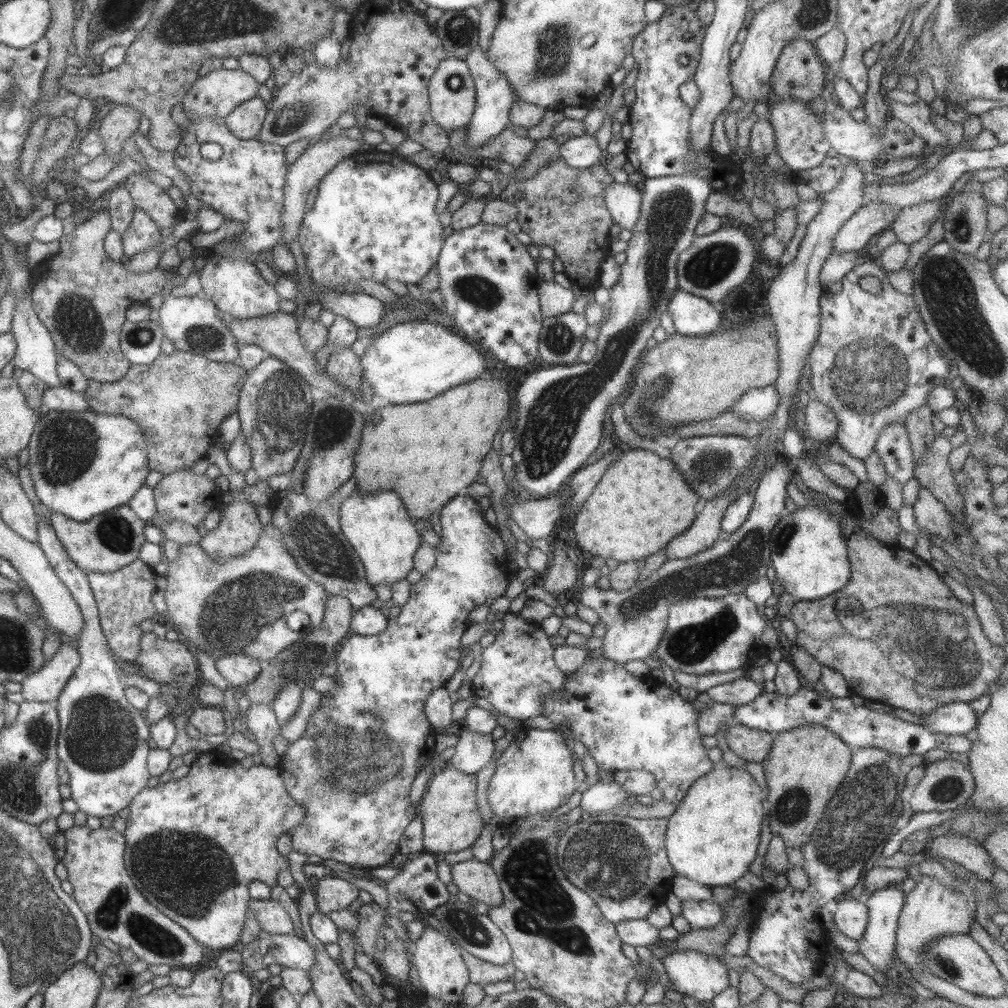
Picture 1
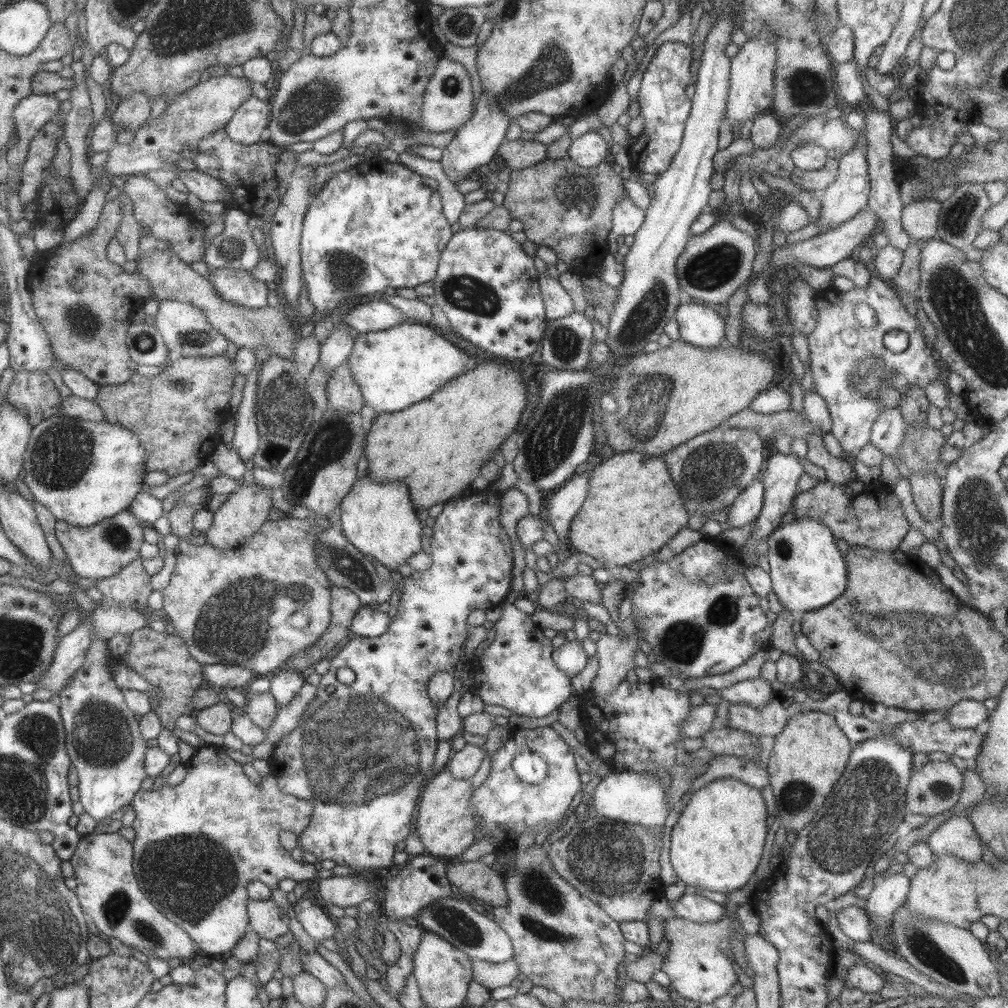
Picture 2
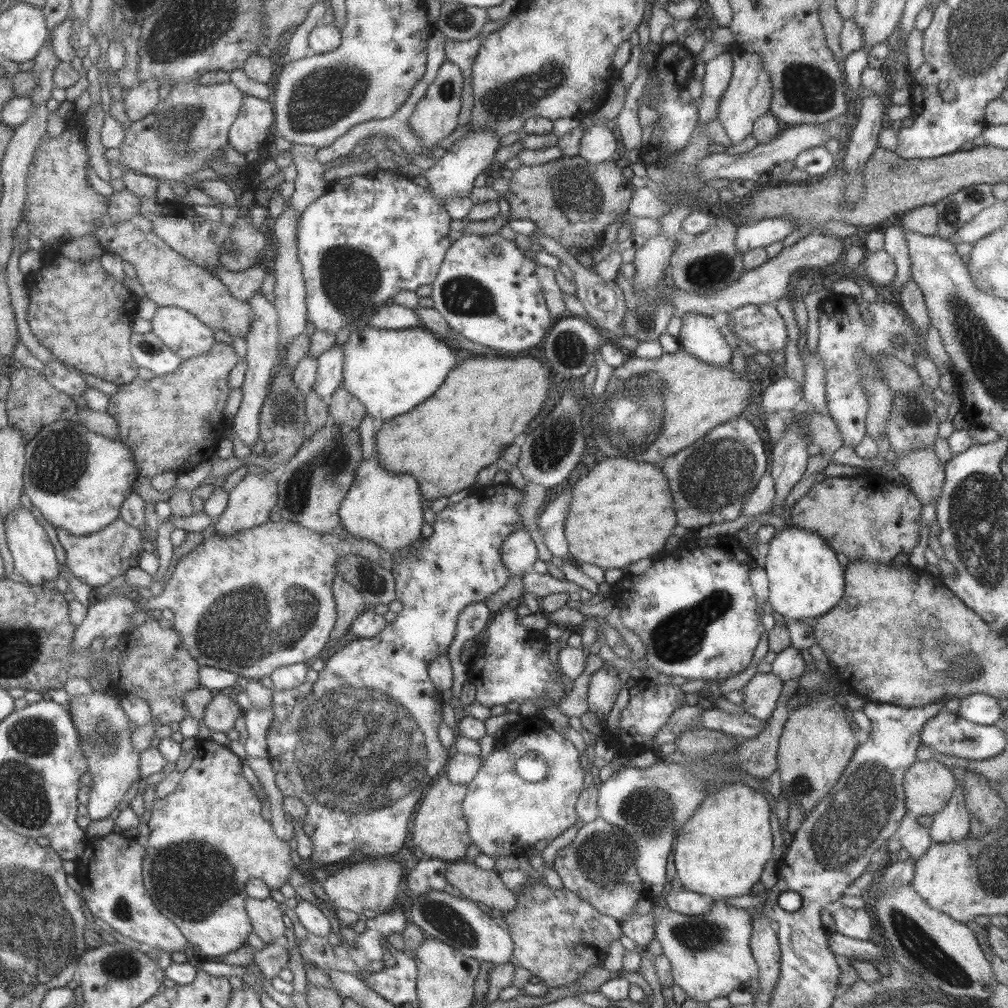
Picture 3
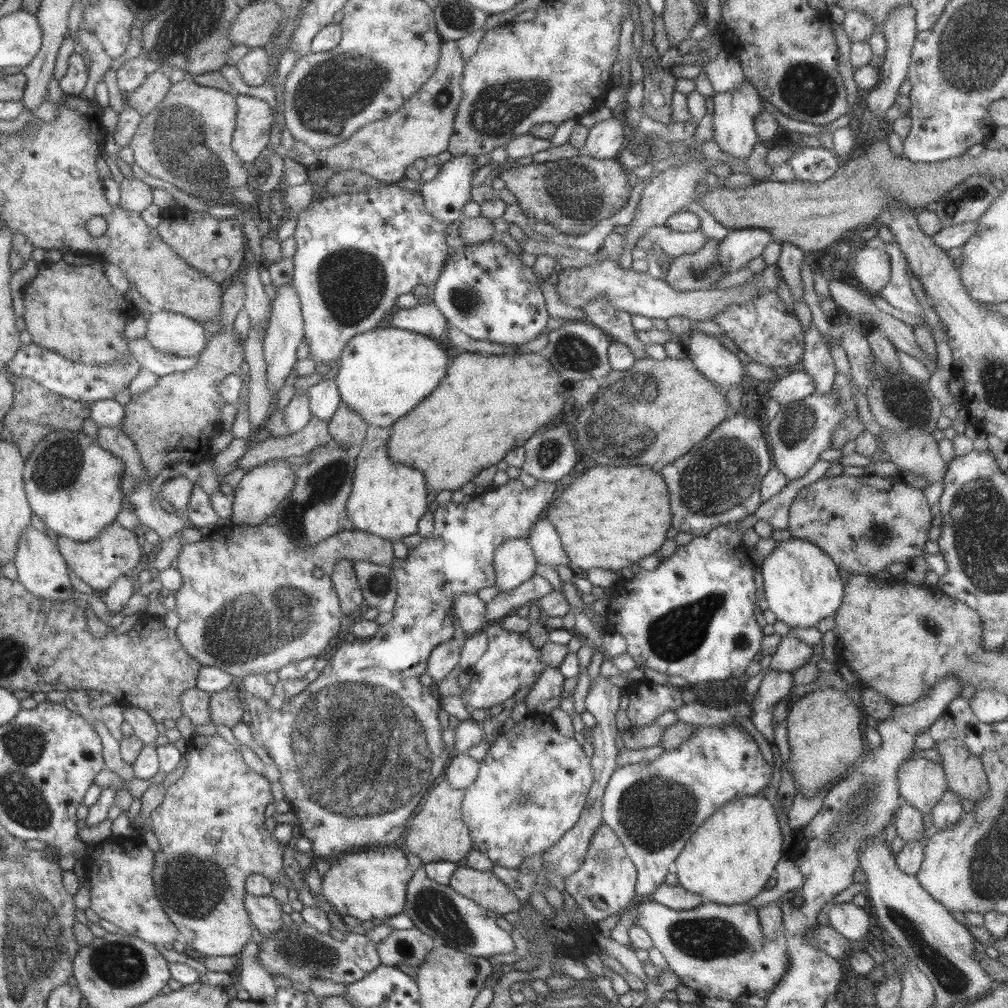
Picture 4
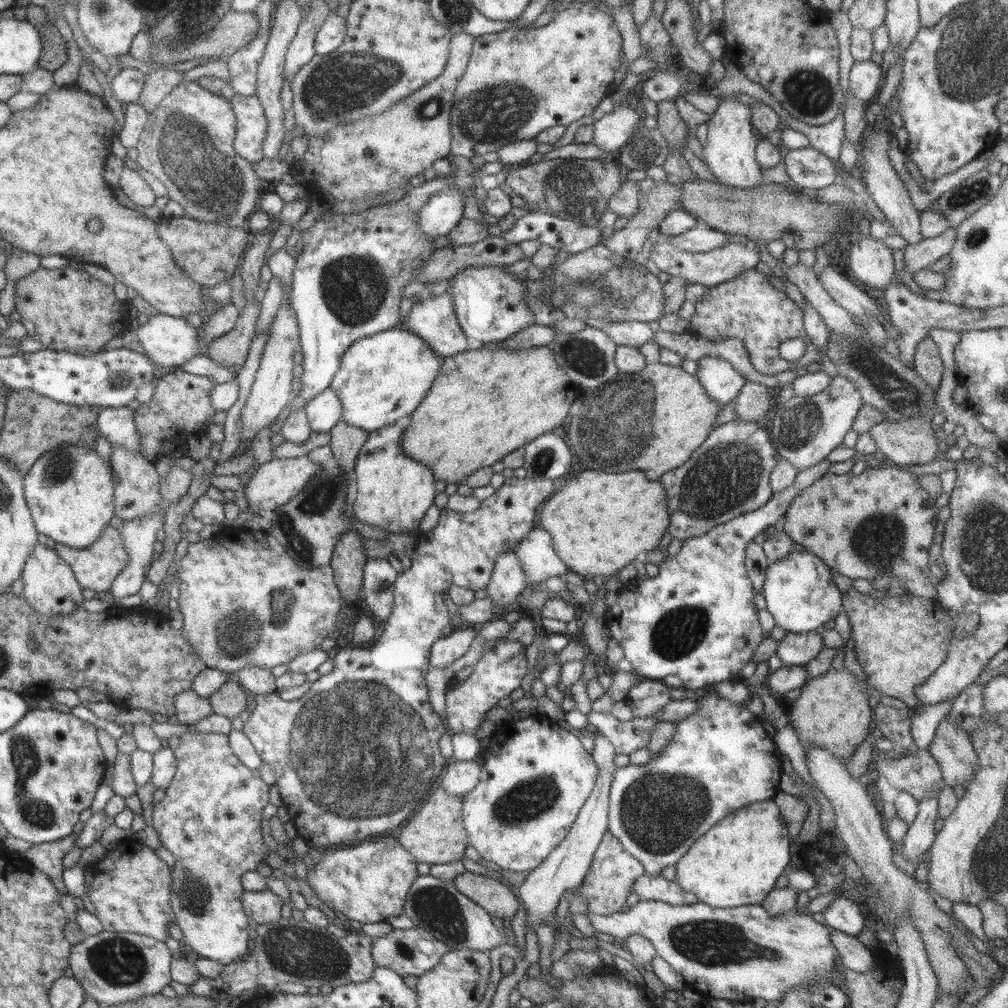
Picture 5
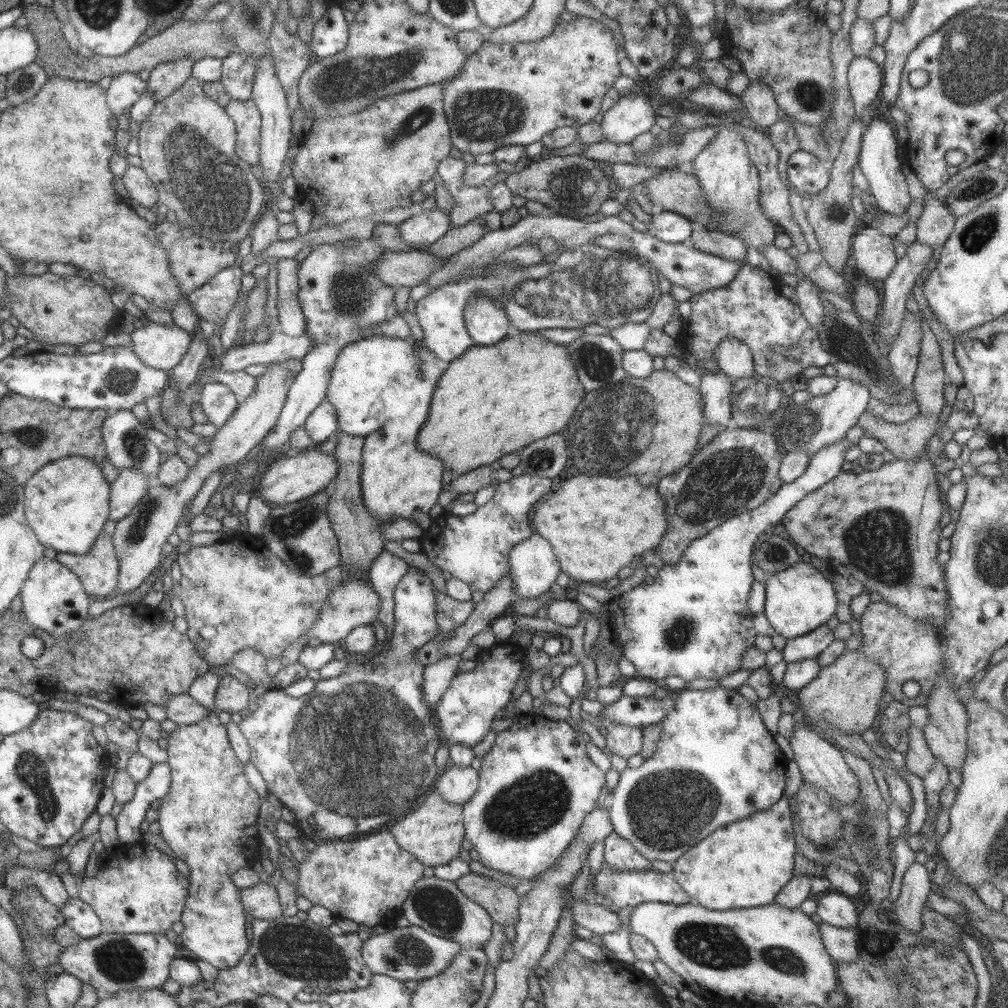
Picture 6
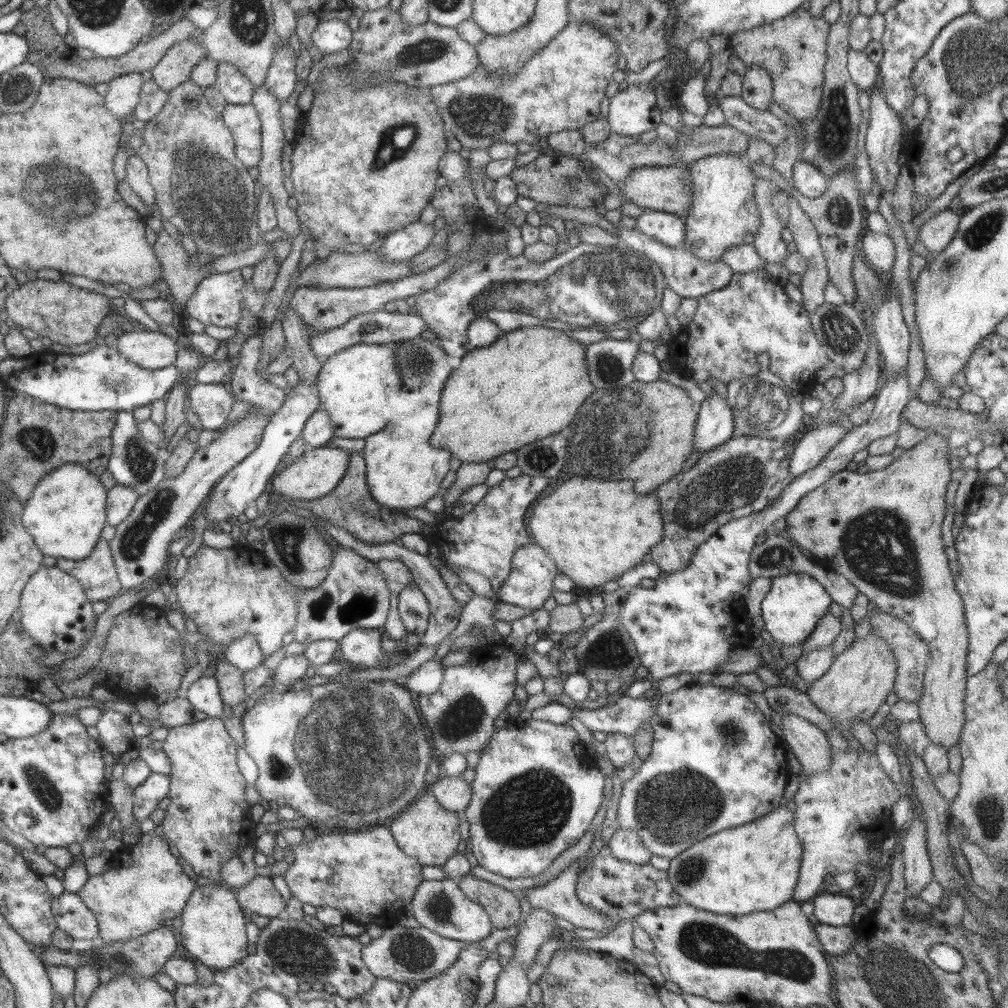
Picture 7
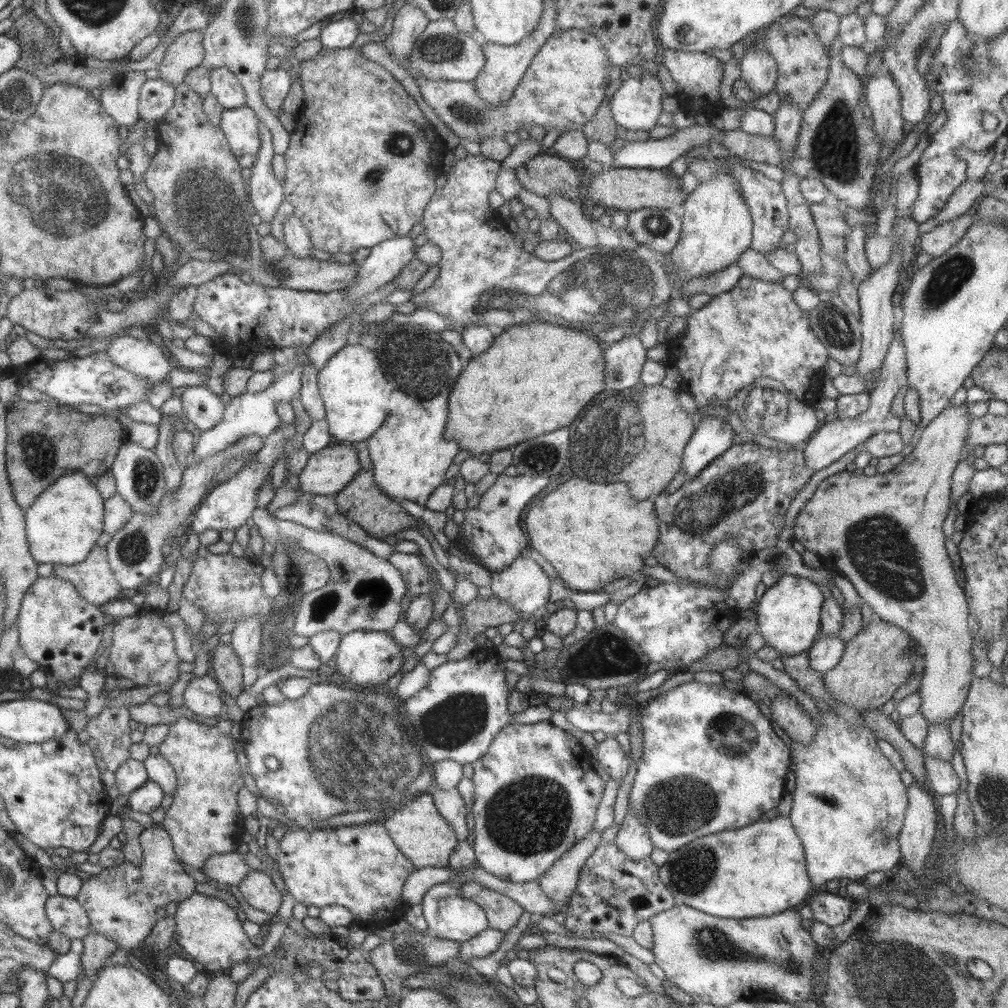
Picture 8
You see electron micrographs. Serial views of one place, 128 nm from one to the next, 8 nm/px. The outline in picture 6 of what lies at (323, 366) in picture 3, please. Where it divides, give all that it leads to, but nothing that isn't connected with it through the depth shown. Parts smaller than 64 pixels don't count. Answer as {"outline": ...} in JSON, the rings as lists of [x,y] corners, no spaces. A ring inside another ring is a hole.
{"outline":[[[326,400],[321,402],[309,416],[302,427],[314,446],[327,441],[329,436],[337,432],[337,420],[335,410]]]}

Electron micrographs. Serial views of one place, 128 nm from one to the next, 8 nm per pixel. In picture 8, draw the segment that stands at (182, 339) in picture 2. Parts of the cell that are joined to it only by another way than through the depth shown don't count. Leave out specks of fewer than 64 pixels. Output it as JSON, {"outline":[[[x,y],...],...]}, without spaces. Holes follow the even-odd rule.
{"outline":[[[128,335],[117,336],[109,341],[105,348],[105,355],[115,367],[131,372],[135,377],[144,380],[144,384],[148,385],[149,388],[146,402],[157,411],[160,412],[159,407],[176,393],[174,390],[165,388],[168,373],[172,370],[174,362],[169,353],[165,356],[161,348],[150,340],[137,339]]]}

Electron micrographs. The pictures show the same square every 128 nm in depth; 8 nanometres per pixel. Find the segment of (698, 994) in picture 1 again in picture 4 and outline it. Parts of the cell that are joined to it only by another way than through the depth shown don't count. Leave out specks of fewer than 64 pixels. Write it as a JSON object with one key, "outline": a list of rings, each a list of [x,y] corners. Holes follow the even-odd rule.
{"outline":[[[642,901],[634,914],[633,925],[641,926],[647,932],[652,940],[652,946],[663,955],[668,968],[677,976],[680,984],[693,989],[700,996],[733,1002],[737,997],[749,996],[757,990],[769,994],[773,985],[788,972],[789,959],[780,936],[765,939],[761,933],[756,908],[747,904],[725,905],[703,901],[692,910],[678,912],[652,901]]]}

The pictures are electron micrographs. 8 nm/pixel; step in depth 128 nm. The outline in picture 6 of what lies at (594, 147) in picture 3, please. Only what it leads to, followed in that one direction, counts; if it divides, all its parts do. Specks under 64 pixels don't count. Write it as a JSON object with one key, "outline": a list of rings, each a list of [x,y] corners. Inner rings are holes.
{"outline":[[[630,92],[603,113],[601,137],[615,144],[629,143],[655,124],[655,115],[644,92]]]}

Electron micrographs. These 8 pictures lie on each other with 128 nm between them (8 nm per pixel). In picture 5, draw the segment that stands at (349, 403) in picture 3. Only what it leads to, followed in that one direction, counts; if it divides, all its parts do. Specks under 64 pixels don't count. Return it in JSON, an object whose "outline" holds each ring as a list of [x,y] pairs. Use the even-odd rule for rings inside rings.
{"outline":[[[340,420],[328,434],[330,435],[328,445],[332,457],[337,461],[337,466],[341,468],[341,472],[348,476],[347,472],[354,468],[355,458],[357,458],[361,446],[365,443],[368,433],[351,427]]]}

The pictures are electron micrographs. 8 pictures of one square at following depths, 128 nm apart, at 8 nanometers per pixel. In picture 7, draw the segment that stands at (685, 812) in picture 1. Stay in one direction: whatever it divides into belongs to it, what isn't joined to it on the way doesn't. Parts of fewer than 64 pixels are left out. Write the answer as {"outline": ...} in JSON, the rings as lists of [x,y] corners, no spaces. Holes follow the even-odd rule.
{"outline":[[[779,806],[739,828],[729,828],[697,841],[671,858],[666,876],[673,891],[691,907],[717,915],[744,916],[753,912],[770,912],[792,901],[801,859],[802,847],[794,831],[793,814],[785,806]]]}

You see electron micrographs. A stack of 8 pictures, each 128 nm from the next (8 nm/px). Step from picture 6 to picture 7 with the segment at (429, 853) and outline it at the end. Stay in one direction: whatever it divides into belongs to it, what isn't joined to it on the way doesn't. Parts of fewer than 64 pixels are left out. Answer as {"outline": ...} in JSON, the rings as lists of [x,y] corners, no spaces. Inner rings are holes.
{"outline":[[[427,791],[386,822],[396,846],[406,855],[417,859],[421,866],[443,866],[456,853],[459,844],[459,818],[455,812],[447,812],[437,804],[437,800]]]}

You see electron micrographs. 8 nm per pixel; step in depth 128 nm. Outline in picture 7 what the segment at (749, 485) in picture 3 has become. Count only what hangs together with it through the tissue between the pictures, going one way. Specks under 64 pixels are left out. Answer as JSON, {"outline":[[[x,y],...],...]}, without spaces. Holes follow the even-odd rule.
{"outline":[[[732,436],[725,443],[702,452],[687,471],[679,471],[673,478],[665,480],[655,490],[663,516],[663,538],[659,545],[651,547],[651,562],[664,572],[683,570],[695,548],[715,534],[717,527],[771,507],[783,488],[793,480],[789,460],[795,445],[794,440],[787,443],[757,436]],[[777,448],[785,450],[780,460],[772,458],[773,450]]]}

